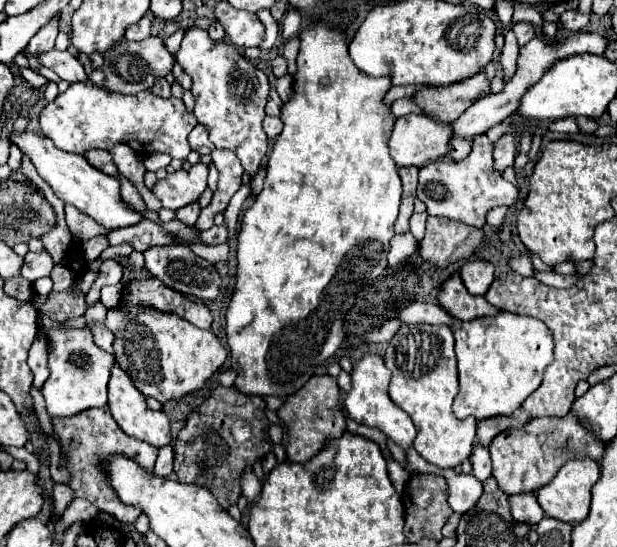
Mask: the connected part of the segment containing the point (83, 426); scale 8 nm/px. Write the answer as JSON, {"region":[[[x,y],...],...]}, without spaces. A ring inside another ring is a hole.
{"region":[[[108,406],[90,408],[76,416],[70,416],[70,418],[52,418],[52,426],[54,426],[54,434],[58,436],[58,442],[60,442],[64,468],[70,474],[70,480],[66,484],[72,488],[74,498],[84,498],[84,500],[92,502],[100,512],[112,514],[122,524],[134,524],[136,518],[140,516],[140,510],[136,506],[126,506],[118,500],[114,490],[106,484],[100,464],[112,454],[126,454],[126,456],[132,456],[134,460],[138,460],[138,464],[144,466],[146,470],[154,470],[158,450],[150,444],[144,444],[142,440],[126,436],[122,432],[122,428],[118,428],[118,424],[114,424],[114,418],[110,416]]]}

